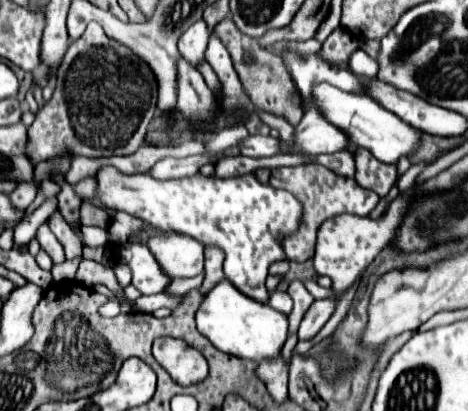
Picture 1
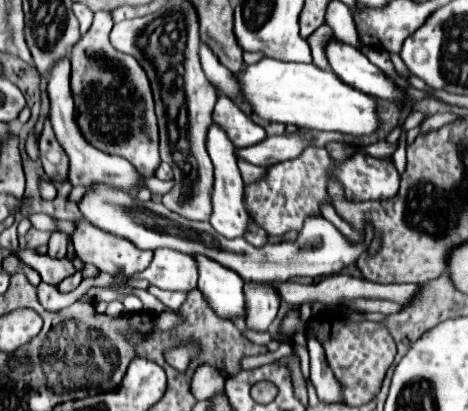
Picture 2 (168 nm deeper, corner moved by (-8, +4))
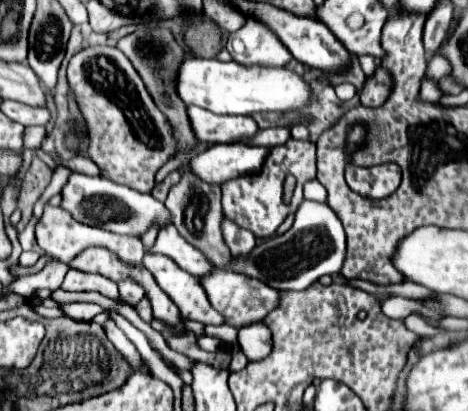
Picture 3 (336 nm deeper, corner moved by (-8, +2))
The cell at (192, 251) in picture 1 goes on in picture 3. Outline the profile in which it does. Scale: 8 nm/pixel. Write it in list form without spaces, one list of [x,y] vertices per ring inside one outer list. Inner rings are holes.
[[[146,254],[144,268],[152,272],[156,284],[170,296],[182,316],[202,324],[224,324],[224,316],[210,304],[200,280],[184,272],[164,254]]]

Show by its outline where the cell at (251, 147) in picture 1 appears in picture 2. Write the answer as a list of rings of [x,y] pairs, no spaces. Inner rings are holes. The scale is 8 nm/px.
[[[228,96],[218,98],[212,120],[216,120],[216,124],[220,124],[224,132],[228,132],[228,138],[232,140],[232,144],[236,144],[236,148],[254,146],[266,138],[264,128],[252,122],[252,118],[246,116]]]

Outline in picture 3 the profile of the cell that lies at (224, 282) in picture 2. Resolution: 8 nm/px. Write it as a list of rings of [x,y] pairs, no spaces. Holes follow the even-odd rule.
[[[168,226],[168,230],[160,230],[152,252],[170,256],[180,268],[184,268],[186,272],[198,278],[204,278],[214,272],[214,266],[212,262],[208,262],[204,252],[192,246],[190,242],[186,242],[174,226]]]

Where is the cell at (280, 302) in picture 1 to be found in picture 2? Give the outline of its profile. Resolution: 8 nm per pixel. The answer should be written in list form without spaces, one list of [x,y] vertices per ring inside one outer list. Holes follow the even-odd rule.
[[[295,343],[294,348],[300,359],[300,368],[301,371],[304,372],[304,380],[308,380],[308,378],[310,378],[310,361],[308,350],[297,343]]]

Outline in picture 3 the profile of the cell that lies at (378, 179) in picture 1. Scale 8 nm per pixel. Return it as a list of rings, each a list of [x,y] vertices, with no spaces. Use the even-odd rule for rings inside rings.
[[[422,80],[422,90],[420,90],[420,100],[422,100],[422,102],[438,102],[440,96],[442,96],[442,94],[440,94],[436,82],[432,82],[432,80]]]

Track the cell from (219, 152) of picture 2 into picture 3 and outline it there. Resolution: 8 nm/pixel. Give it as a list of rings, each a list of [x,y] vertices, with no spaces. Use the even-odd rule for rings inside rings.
[[[226,216],[222,218],[222,234],[226,246],[234,254],[248,254],[248,250],[252,250],[252,246],[256,244],[256,238],[250,230],[242,230],[236,222],[232,222]]]

